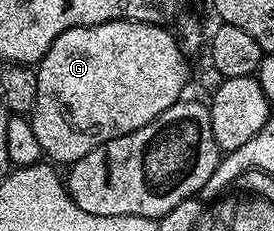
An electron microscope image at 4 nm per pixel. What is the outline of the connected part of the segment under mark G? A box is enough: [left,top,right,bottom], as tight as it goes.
[30,22,188,163]

